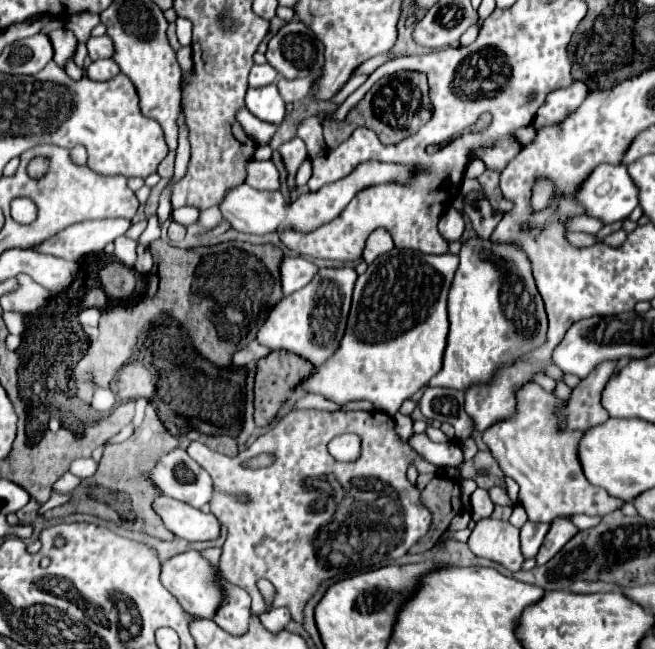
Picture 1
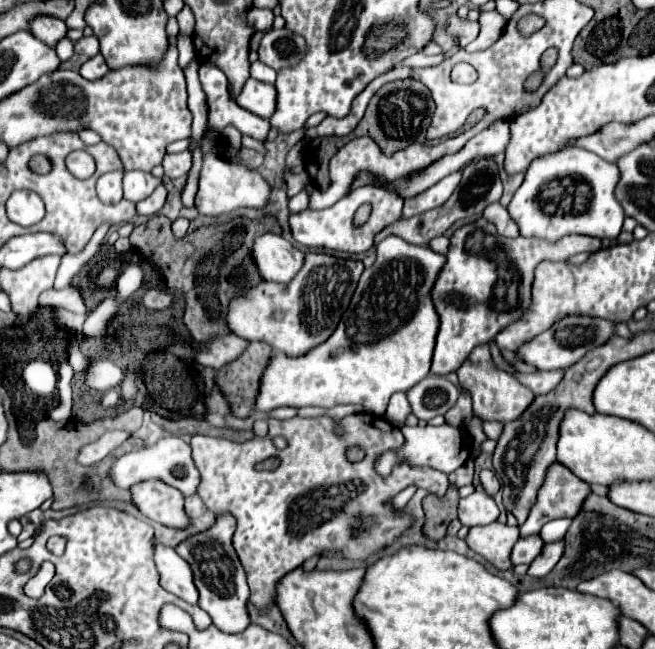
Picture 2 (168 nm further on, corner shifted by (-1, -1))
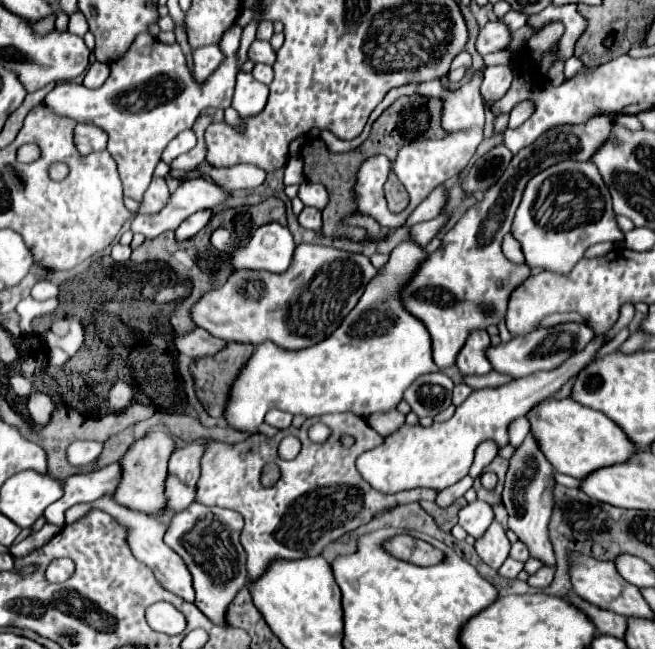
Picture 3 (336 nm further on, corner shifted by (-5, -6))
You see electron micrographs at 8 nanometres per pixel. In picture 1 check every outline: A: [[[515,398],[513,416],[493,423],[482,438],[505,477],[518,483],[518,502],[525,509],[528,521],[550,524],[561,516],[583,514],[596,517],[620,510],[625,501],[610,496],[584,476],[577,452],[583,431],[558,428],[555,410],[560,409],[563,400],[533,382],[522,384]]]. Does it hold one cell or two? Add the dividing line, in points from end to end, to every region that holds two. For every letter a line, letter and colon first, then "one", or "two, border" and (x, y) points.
A: one

